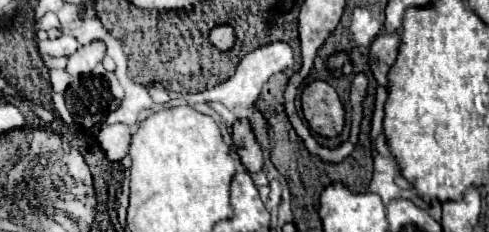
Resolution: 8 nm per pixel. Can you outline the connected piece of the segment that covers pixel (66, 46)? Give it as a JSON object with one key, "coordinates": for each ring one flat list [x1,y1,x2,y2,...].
{"coordinates":[[60,36,56,40,46,40,46,48,42,40,38,42,40,54,50,54,50,56,70,56,76,48,78,48,78,42,72,36]]}

